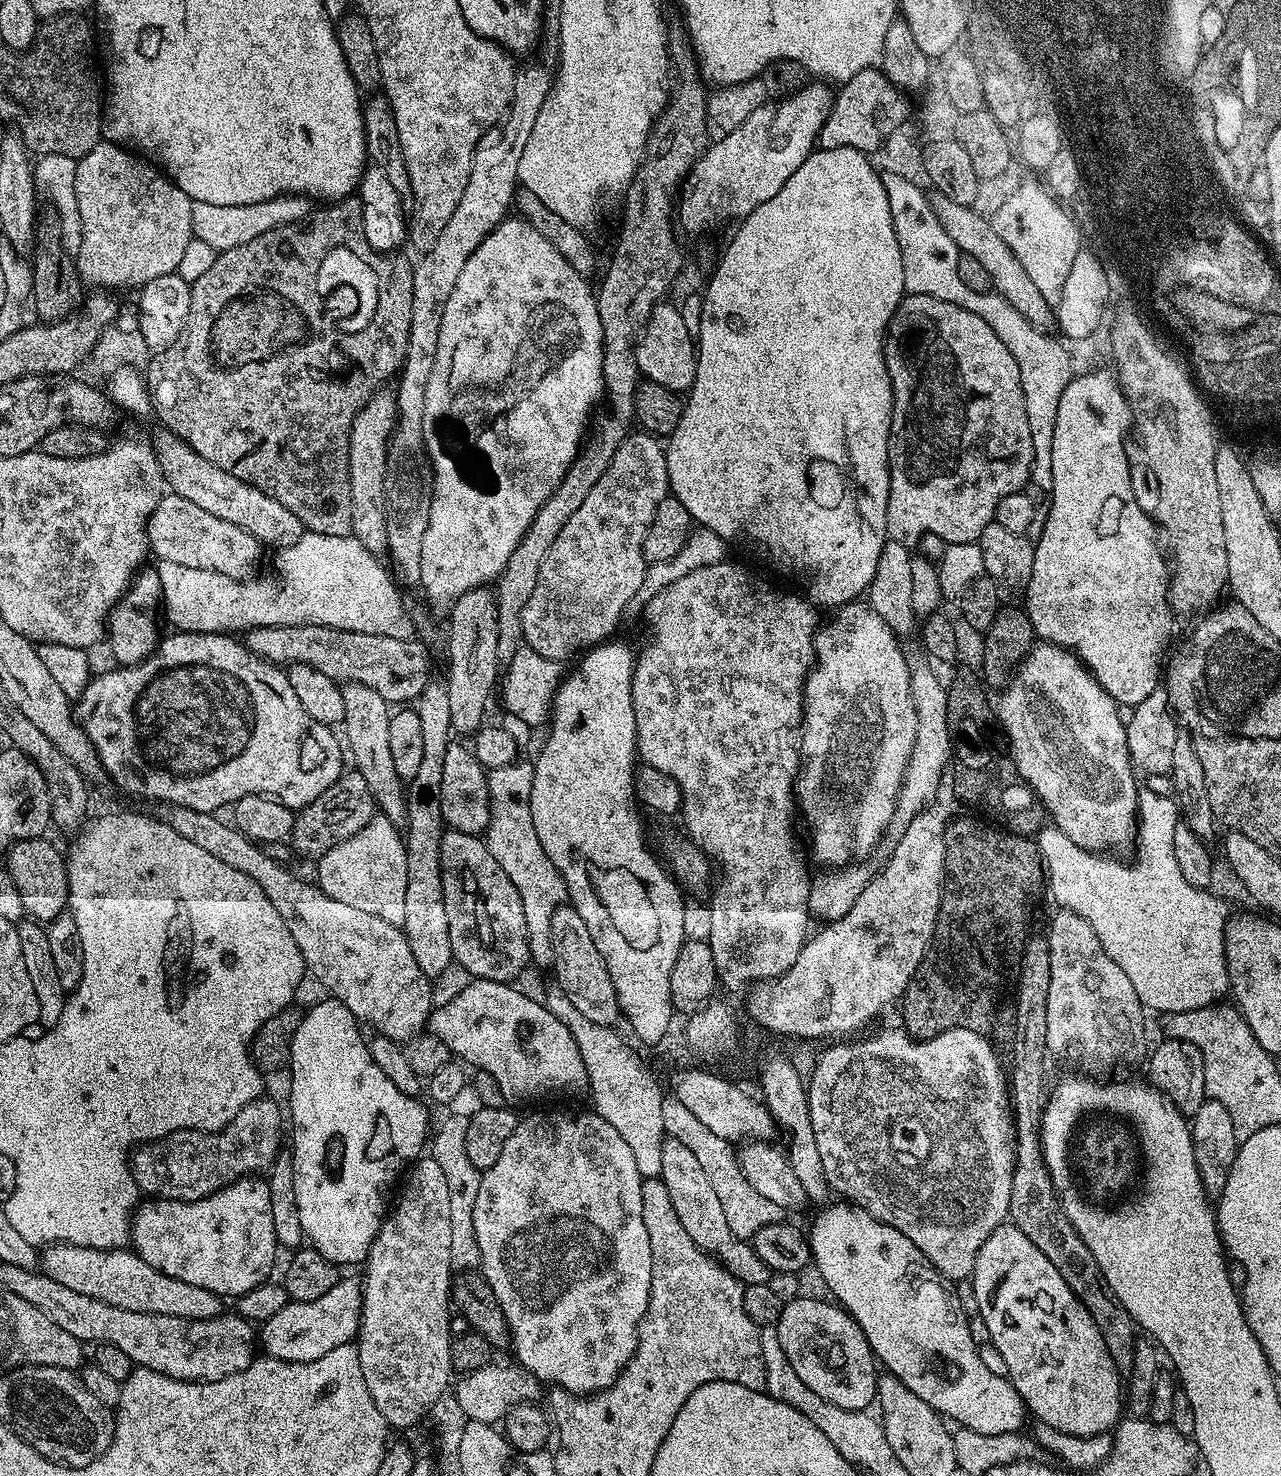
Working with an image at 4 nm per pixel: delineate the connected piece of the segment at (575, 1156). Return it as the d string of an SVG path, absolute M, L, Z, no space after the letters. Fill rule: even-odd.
M588 1110L588 1112L532 1112L529 1116L521 1115L514 1126L514 1134L510 1134L510 1138L506 1138L506 1146L502 1146L502 1154L498 1157L498 1162L494 1162L494 1166L490 1166L483 1171L480 1177L480 1184L476 1187L476 1197L474 1198L474 1238L478 1242L478 1250L480 1251L479 1271L484 1273L490 1290L498 1298L498 1306L502 1310L502 1314L506 1318L510 1329L510 1346L512 1350L516 1350L515 1363L519 1367L526 1369L530 1375L535 1376L537 1380L545 1385L559 1386L565 1388L567 1392L591 1394L602 1392L605 1388L609 1388L620 1377L624 1367L636 1355L638 1330L640 1329L642 1318L646 1314L646 1306L650 1302L650 1278L652 1277L650 1234L646 1234L646 1226L642 1222L642 1178L638 1174L638 1166L634 1163L634 1153L630 1151L630 1146L626 1146L626 1141L623 1140L622 1134L618 1134L618 1130L614 1130L614 1126L610 1126L610 1122L606 1122L606 1118L602 1118L594 1110Z

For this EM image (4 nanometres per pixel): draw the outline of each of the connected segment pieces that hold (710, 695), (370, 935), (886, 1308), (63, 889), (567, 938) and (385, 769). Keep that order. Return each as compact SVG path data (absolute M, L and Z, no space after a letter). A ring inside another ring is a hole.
M723 562L693 570L684 578L658 591L658 594L647 602L642 620L648 623L648 641L634 660L632 701L636 719L636 751L639 759L654 766L654 770L662 770L662 774L678 782L682 817L684 816L684 824L688 827L687 839L691 840L709 861L716 863L717 860L720 863L720 872L724 877L712 896L706 939L710 946L710 954L714 954L717 981L723 987L725 984L728 988L740 988L743 984L751 986L761 980L777 979L786 970L790 970L790 966L794 966L798 954L804 948L804 941L810 936L808 903L814 876L813 873L808 873L808 860L796 841L796 832L792 829L792 811L796 812L798 808L794 799L794 789L802 772L802 752L798 747L798 733L805 716L804 681L807 680L814 664L814 637L818 631L818 623L816 624L817 609L811 600L803 595L800 597L792 592L783 592L782 589L775 588L770 581L755 576L750 569L730 563Z
M173 807L171 809L172 817L167 817L166 822L174 830L178 830L178 834L182 838L186 838L190 842L194 842L194 846L200 846L202 850L206 850L206 854L214 854L214 858L218 858L218 862L224 862L226 866L234 866L234 870L242 870L242 874L246 874L250 878L254 878L254 882L258 882L258 886L262 886L262 890L266 894L266 898L270 898L270 902L274 902L274 910L278 910L278 914L282 914L282 922L286 922L286 928L290 930L290 934L294 938L294 942L298 946L298 950L304 959L304 967L309 977L313 976L320 984L325 984L329 988L331 995L335 999L340 1000L343 1004L355 1014L357 1021L369 1024L379 1035L390 1038L397 1042L407 1042L414 1037L421 1035L425 1031L426 1025L429 1023L434 1001L432 1001L432 984L433 981L426 974L422 974L422 966L418 966L418 962L414 962L414 954L410 954L410 942L404 937L403 931L397 925L386 922L382 918L378 918L374 914L366 914L366 910L357 910L355 906L346 906L346 902L338 902L334 898L327 896L322 889L315 883L307 884L304 880L299 880L294 873L288 868L283 868L278 861L272 856L267 856L265 849L261 845L251 841L247 836L240 833L240 829L231 823L223 824L219 819L219 815L211 812L199 812L198 810L190 810L189 808Z
M851 1202L829 1203L824 1212L812 1224L810 1243L814 1268L820 1271L824 1284L833 1292L835 1299L866 1334L872 1355L884 1364L891 1375L896 1376L922 1402L947 1418L953 1425L969 1428L978 1434L1006 1434L1023 1429L1026 1409L1024 1400L1014 1390L1007 1375L992 1372L992 1368L980 1357L968 1316L960 1305L955 1287L949 1286L940 1271L902 1234L881 1220L875 1220L865 1208Z
M48 838L20 840L7 849L6 867L18 888L25 913L37 922L51 922L65 915L68 907L68 865L63 851L59 852Z
M573 906L556 908L550 918L550 934L555 983L566 994L566 998L570 998L574 1007L584 1017L590 1018L590 1022L598 1022L598 1026L607 1028L619 1025L622 1013L610 970L606 970L606 962L602 962L602 954L598 954L598 946L594 946L594 938L590 938L590 930L586 930L586 922L582 922L578 910Z
M345 683L342 688L342 702L344 703L344 722L342 734L350 734L346 741L346 748L352 751L355 771L366 778L366 786L370 786L370 794L376 800L376 807L389 818L407 817L406 786L398 786L400 776L394 770L394 758L390 755L390 705L378 694L378 690L370 690L361 684Z

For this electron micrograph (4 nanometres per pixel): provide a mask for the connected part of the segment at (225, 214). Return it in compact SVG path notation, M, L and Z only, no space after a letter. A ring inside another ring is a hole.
M295 195L279 196L273 200L266 202L258 202L250 206L214 206L210 202L192 201L192 209L190 210L190 222L192 223L192 234L197 241L200 240L208 248L213 248L213 253L219 254L226 250L234 250L234 246L246 246L250 242L254 242L254 238L258 238L258 234L266 234L266 230L274 230L283 224L294 222L298 217L308 215L310 204L307 199L297 199Z

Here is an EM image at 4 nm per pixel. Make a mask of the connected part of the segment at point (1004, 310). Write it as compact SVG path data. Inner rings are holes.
M908 228L904 232L904 248L902 266L904 267L904 286L911 295L925 294L924 290L924 264L928 264L928 296L952 296L952 304L960 300L964 304L976 304L992 324L996 324L994 334L1000 332L998 338L1006 342L1006 350L1014 354L1014 362L1018 362L1018 370L1022 378L1022 394L1026 398L1026 418L1030 418L1030 438L1034 442L1034 458L1032 459L1032 479L1038 486L1051 489L1052 486L1052 443L1054 442L1054 424L1058 414L1058 404L1062 394L1071 382L1074 369L1068 352L1056 340L1047 336L1047 331L1041 330L1037 325L1031 324L1010 302L1000 304L996 300L999 292L988 290L988 300L976 300L969 286L960 288L961 279L958 277L958 260L961 253L956 244L942 228ZM908 240L912 240L912 252L908 252ZM932 264L936 264L936 272L932 272Z

